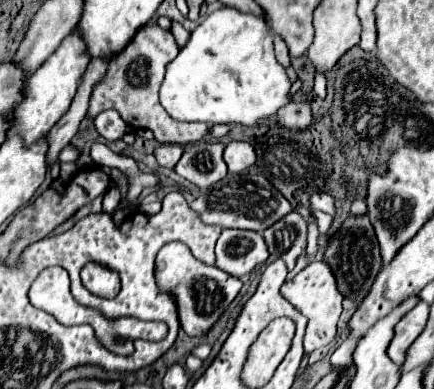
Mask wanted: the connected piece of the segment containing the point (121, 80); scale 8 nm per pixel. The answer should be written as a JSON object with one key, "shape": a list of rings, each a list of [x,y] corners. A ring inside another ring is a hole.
{"shape":[[[143,25],[139,33],[131,39],[131,43],[111,61],[107,67],[107,77],[95,85],[95,93],[91,93],[89,113],[87,117],[95,119],[97,113],[105,109],[115,109],[121,113],[123,121],[137,129],[151,129],[159,143],[177,143],[187,145],[203,139],[209,133],[207,123],[181,123],[175,121],[159,103],[159,85],[165,75],[167,61],[175,59],[179,53],[179,45],[171,31],[161,29],[159,25]]]}

